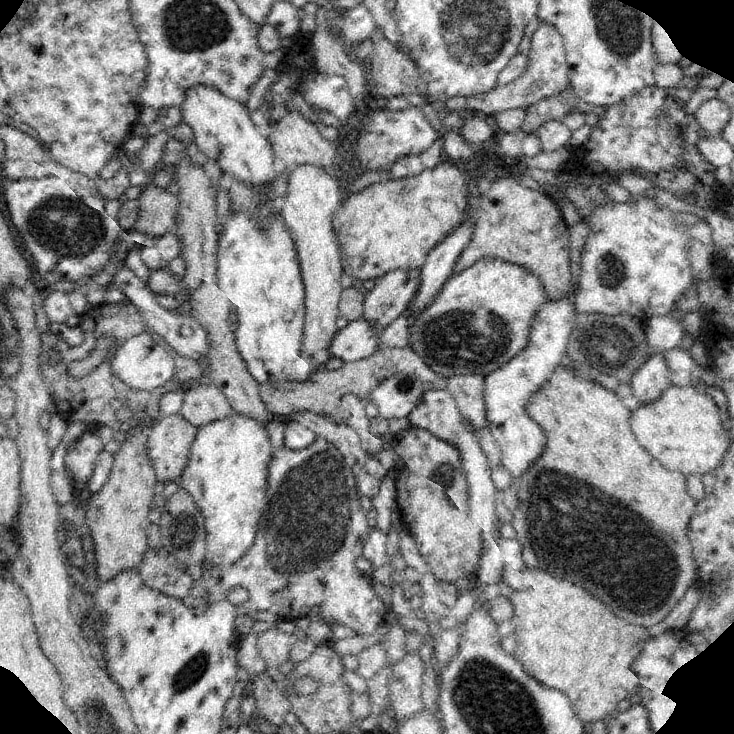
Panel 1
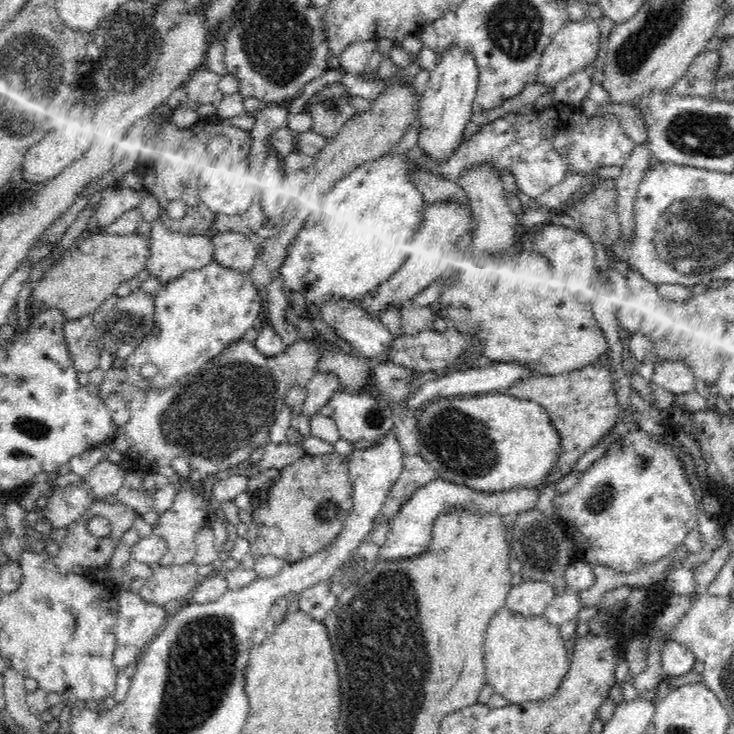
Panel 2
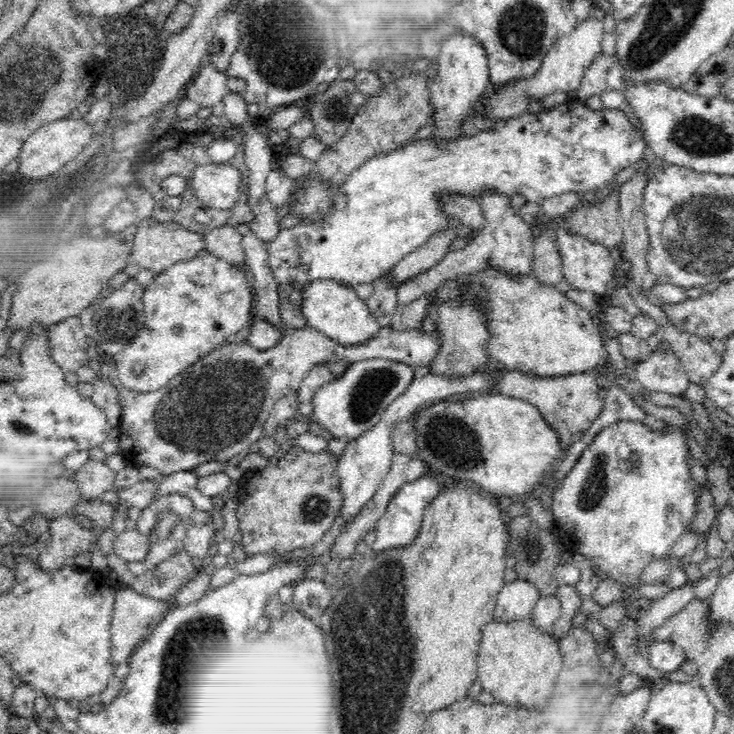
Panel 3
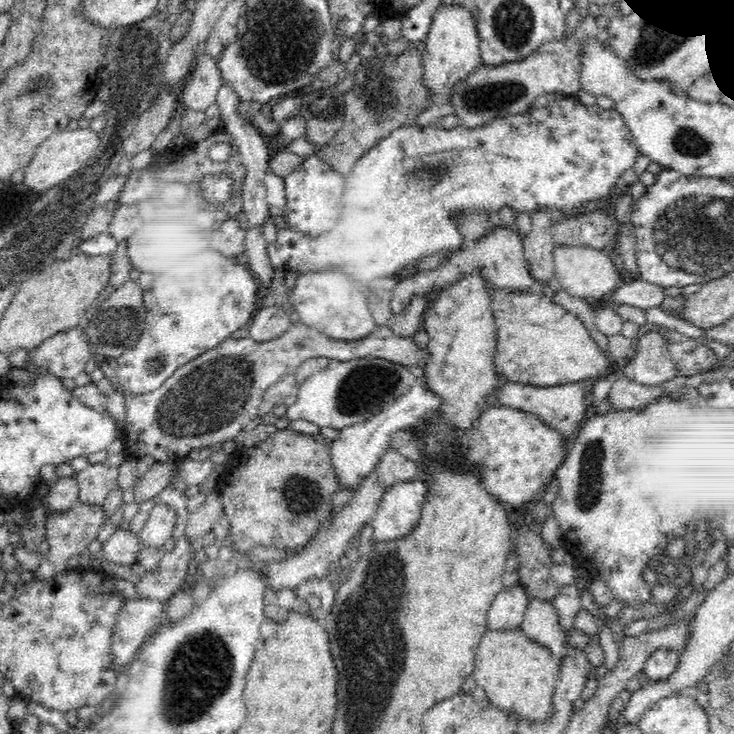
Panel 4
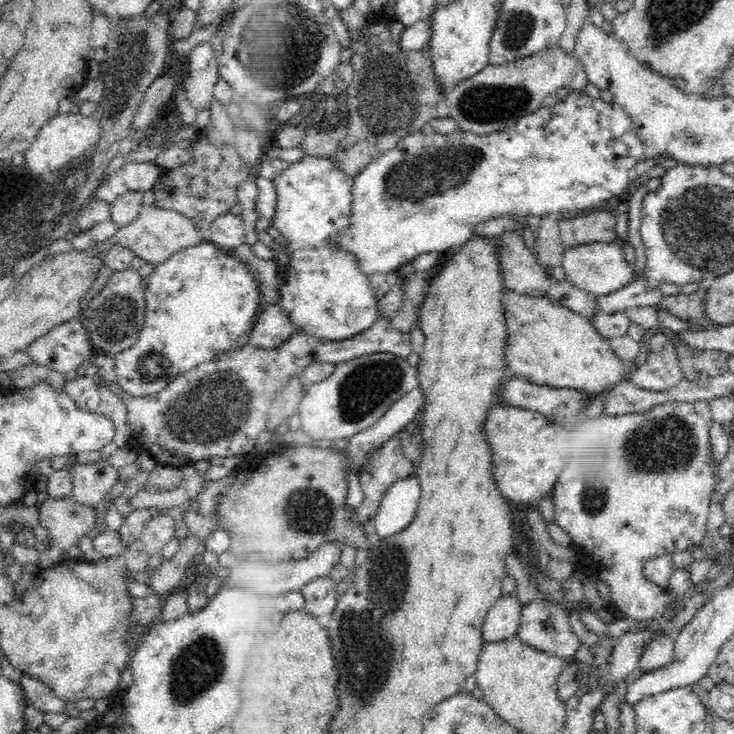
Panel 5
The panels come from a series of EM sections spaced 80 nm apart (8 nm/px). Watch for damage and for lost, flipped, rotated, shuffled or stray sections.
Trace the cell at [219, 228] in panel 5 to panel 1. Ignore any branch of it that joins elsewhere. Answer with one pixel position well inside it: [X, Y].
[206, 403]

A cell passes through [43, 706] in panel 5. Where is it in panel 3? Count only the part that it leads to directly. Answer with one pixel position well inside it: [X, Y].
[182, 697]

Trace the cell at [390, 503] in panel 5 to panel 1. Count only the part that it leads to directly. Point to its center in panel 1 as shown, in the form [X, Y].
[522, 437]

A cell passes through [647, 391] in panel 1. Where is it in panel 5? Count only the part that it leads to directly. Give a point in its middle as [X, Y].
[503, 621]

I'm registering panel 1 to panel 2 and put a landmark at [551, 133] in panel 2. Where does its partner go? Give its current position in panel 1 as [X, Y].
[306, 59]

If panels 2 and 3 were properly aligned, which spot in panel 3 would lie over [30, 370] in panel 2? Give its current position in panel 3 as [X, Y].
[22, 367]

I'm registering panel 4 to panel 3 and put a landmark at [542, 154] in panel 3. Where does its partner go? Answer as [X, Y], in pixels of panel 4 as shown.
[535, 155]

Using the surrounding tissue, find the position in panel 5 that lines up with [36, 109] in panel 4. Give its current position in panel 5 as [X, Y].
[31, 94]

